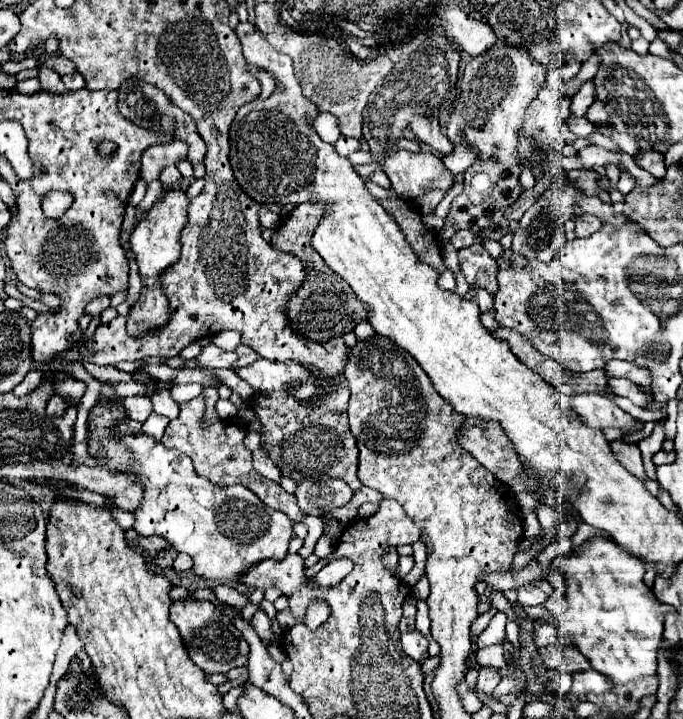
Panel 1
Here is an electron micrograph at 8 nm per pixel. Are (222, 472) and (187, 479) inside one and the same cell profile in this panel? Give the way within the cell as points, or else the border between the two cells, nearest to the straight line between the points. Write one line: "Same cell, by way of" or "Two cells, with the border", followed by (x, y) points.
Two cells, with the border (181, 453), (193, 460), (195, 471), (200, 476), (206, 477), (214, 484), (220, 486), (241, 484), (246, 487)

